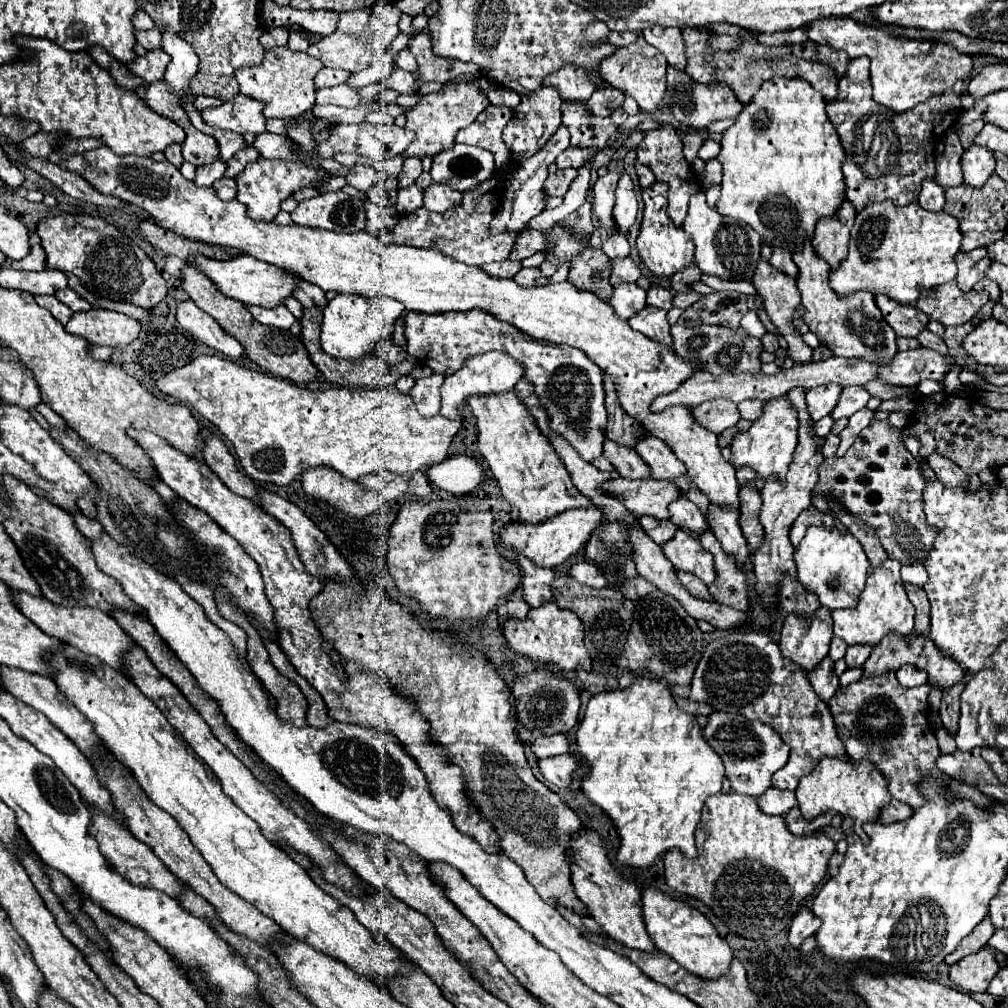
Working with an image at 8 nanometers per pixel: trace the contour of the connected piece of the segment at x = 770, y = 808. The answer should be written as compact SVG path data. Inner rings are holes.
M769 788L761 796L757 796L757 806L763 814L783 814L785 810L797 806L795 794L789 790Z

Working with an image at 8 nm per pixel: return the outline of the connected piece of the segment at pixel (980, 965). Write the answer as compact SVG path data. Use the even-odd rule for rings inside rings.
M979 950L949 968L949 980L963 992L985 992L999 962L987 950Z

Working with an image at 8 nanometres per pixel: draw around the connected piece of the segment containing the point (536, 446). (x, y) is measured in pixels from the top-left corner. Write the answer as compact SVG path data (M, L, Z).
M515 390L497 394L497 398L469 398L469 406L477 418L477 446L495 474L503 498L519 510L521 524L537 526L577 504L593 506L593 502L573 486L571 476L565 472L565 464L547 436L541 434L533 416L517 402Z

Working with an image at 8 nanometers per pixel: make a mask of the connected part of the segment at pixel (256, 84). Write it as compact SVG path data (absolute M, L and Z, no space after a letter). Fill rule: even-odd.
M289 46L267 50L265 62L261 66L253 66L249 70L237 70L239 94L245 94L253 100L261 100L265 104L263 116L269 118L297 118L305 110L315 106L315 86L313 78L323 68L323 62L311 58L305 52L293 52Z

